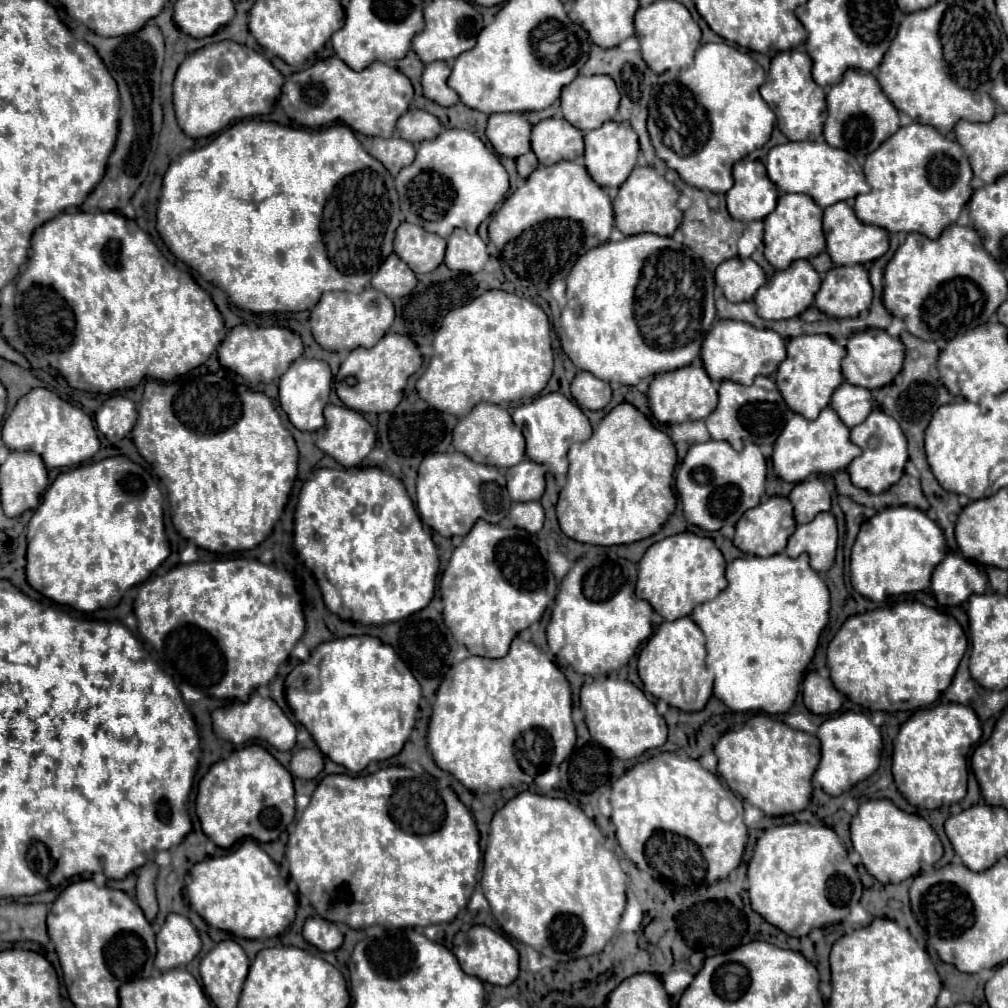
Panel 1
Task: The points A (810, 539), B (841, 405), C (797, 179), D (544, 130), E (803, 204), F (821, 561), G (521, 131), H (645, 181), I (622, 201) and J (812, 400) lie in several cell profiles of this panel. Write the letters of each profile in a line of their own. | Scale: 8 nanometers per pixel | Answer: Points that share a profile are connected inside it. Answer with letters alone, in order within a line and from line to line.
A F
B
C
D
E
G
H I
J

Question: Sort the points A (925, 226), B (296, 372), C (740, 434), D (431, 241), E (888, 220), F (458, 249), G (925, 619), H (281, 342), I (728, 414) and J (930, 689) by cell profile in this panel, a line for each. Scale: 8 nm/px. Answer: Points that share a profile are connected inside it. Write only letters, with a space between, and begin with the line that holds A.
A E
B
C I
D
F
G J
H

